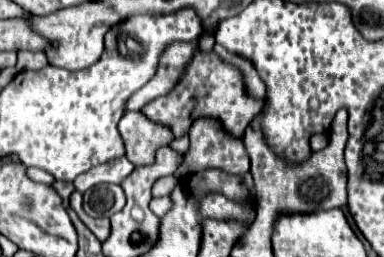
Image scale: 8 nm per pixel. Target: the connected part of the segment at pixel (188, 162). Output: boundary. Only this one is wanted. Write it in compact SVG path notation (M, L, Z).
M200 117L200 121L194 121L194 125L190 129L190 149L188 149L188 153L184 153L184 163L178 169L176 177L180 179L188 173L204 171L208 167L216 167L226 173L246 173L250 169L250 157L248 157L242 137L228 137L224 133L224 129L220 129L218 121L208 121L208 117L204 117L204 119Z

